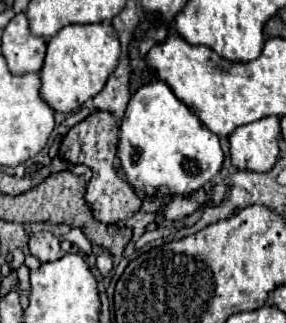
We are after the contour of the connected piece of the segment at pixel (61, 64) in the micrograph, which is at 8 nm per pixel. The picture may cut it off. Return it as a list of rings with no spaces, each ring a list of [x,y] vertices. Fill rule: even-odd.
[[[110,22],[100,24],[70,24],[48,40],[46,60],[40,70],[42,98],[56,112],[78,110],[86,100],[94,98],[114,72],[120,56],[118,34]]]

